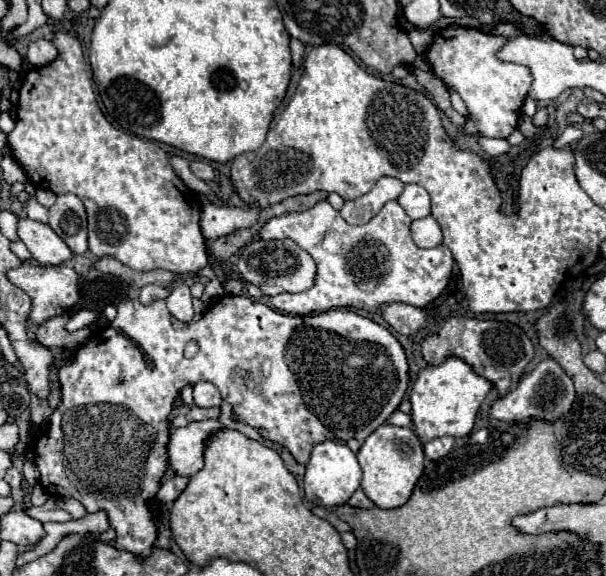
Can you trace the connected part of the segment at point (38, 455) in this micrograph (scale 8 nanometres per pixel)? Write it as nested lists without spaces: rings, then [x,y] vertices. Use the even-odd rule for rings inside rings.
[[[225,295],[221,301],[217,301],[215,305],[211,305],[205,315],[199,321],[193,321],[191,325],[185,325],[183,329],[173,329],[173,325],[169,323],[169,311],[163,299],[153,299],[149,305],[143,305],[139,299],[127,299],[127,301],[119,301],[117,303],[117,317],[113,319],[113,325],[110,325],[103,331],[93,335],[85,345],[81,345],[75,353],[75,359],[67,365],[63,365],[59,369],[59,383],[61,383],[61,405],[53,411],[51,415],[51,423],[47,433],[41,435],[41,439],[35,445],[35,465],[41,473],[41,485],[45,489],[47,495],[51,497],[75,497],[79,503],[85,505],[85,509],[89,513],[95,513],[97,509],[105,509],[109,515],[111,525],[117,531],[117,549],[125,549],[131,551],[135,555],[147,555],[155,543],[157,537],[157,527],[153,521],[153,513],[149,511],[149,501],[155,497],[155,489],[159,489],[159,481],[167,471],[167,441],[169,441],[169,425],[167,425],[167,417],[171,413],[171,407],[175,403],[175,397],[179,395],[181,387],[185,383],[195,383],[195,381],[209,381],[213,383],[219,391],[223,401],[231,403],[233,407],[233,415],[237,423],[247,423],[253,429],[259,431],[263,441],[273,441],[279,443],[283,449],[287,449],[297,463],[305,465],[307,457],[311,455],[313,445],[317,445],[319,441],[349,441],[349,439],[357,439],[357,441],[365,441],[379,425],[383,425],[387,421],[387,417],[399,407],[407,387],[409,387],[409,365],[407,365],[407,357],[405,351],[401,347],[401,343],[383,327],[373,323],[367,317],[361,317],[349,309],[329,309],[325,313],[317,313],[317,315],[287,315],[287,313],[279,313],[271,307],[267,307],[265,303],[253,301],[245,295]],[[189,341],[197,341],[199,345],[199,353],[193,359],[185,359],[183,357],[183,349]]]

